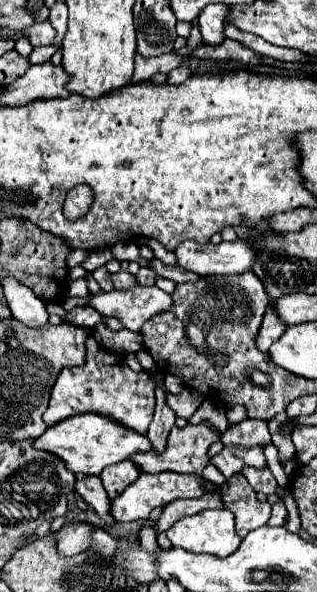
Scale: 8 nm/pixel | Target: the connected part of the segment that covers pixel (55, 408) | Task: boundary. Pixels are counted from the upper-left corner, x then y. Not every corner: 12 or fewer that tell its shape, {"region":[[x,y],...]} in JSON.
{"region":[[87,340],[83,368],[63,368],[47,426],[85,412],[147,432],[153,376]]}

